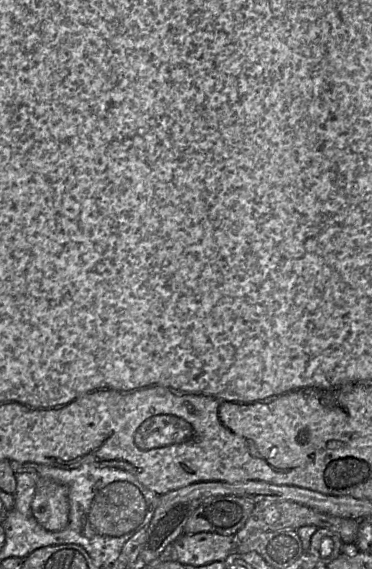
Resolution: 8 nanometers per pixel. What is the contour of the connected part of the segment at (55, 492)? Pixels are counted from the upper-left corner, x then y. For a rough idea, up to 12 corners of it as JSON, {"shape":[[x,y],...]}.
{"shape":[[39,480],[31,509],[46,530],[63,530],[70,511],[66,487]]}

